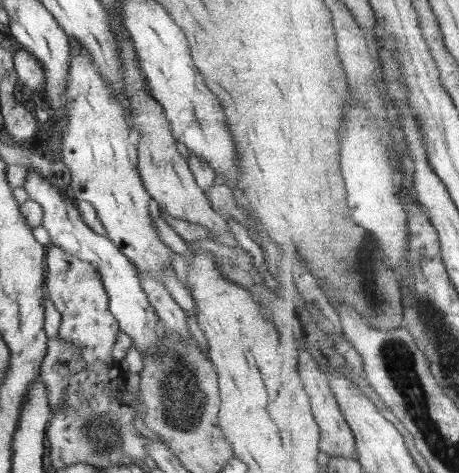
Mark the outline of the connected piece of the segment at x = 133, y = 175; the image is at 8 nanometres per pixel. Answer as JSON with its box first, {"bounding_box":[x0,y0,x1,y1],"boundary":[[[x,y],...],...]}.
{"bounding_box":[62,49,173,284],"boundary":[[[85,49],[70,56],[64,92],[66,125],[62,138],[62,162],[71,171],[70,196],[76,202],[85,200],[96,208],[108,239],[136,266],[141,272],[139,276],[156,278],[162,284],[164,272],[172,267],[170,256],[173,250],[160,239],[154,227],[150,211],[154,203],[139,177],[138,152],[126,120],[126,110],[114,97],[98,66],[94,65],[93,57]]]}

